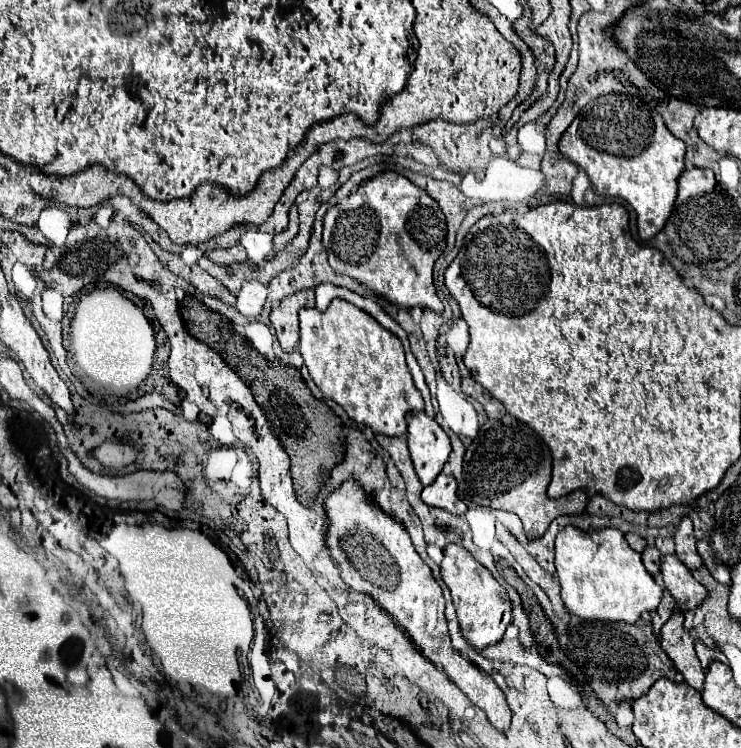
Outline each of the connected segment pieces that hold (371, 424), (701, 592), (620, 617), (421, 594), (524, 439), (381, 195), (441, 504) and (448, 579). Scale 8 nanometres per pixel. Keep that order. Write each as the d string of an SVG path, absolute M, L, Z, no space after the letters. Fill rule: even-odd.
M333 300L325 312L317 308L303 308L299 312L299 326L301 326L301 340L299 352L305 360L305 366L311 374L311 380L323 392L323 396L335 400L357 424L371 428L375 434L383 436L405 436L407 434L407 412L423 410L425 402L421 392L415 388L411 372L405 364L405 354L399 338L385 330L381 324L375 322L367 312L355 308L345 300Z
M663 556L661 558L661 574L665 588L675 598L681 612L689 612L697 608L703 598L707 596L705 586L701 586L691 572L683 566L683 562L677 556Z
M565 526L555 540L555 566L567 612L583 620L633 624L643 612L655 610L663 596L661 586L645 570L641 554L629 548L617 528L583 532L575 526Z
M347 480L325 500L329 514L327 528L327 550L337 562L343 580L359 592L369 594L421 648L423 656L435 666L443 668L451 682L479 706L489 722L497 730L511 726L511 710L505 702L501 688L475 664L465 660L453 646L449 638L447 618L445 618L445 598L441 586L431 574L431 568L415 552L409 534L401 524L387 516L355 480ZM391 560L397 568L397 578L391 582Z
M507 414L501 420L491 420L491 434L493 434L493 464L485 466L485 478L481 474L479 476L463 474L465 496L471 502L475 502L477 506L517 514L523 522L525 534L531 540L541 538L557 516L581 514L585 510L587 506L585 490L575 490L561 498L547 496L547 486L551 480L551 452L527 424Z
M383 172L375 178L363 182L355 194L351 194L341 206L333 206L325 214L323 224L323 244L329 252L329 264L337 274L347 274L359 284L367 286L375 294L385 296L401 308L423 308L437 314L443 312L443 302L435 294L433 286L433 264L445 250L447 224L439 204L419 186L409 182L397 172Z
M439 474L431 486L423 488L421 500L429 506L443 508L457 516L467 512L467 506L457 498L457 482L449 474Z
M457 544L445 546L445 558L441 562L441 578L451 590L451 598L459 616L459 626L467 642L477 650L497 644L503 638L507 626L511 624L511 600L505 588L491 576L491 572L483 564L479 564L471 556L469 550Z

